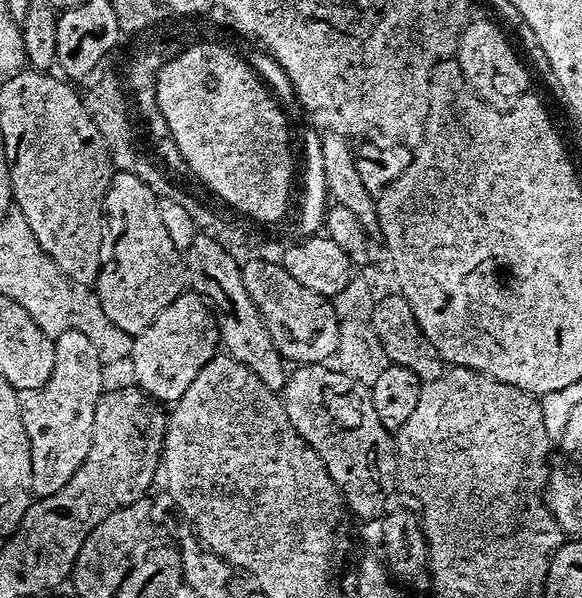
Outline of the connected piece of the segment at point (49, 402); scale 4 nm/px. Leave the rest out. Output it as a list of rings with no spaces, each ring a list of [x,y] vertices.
[[[67,330],[53,340],[55,366],[41,388],[20,401],[21,421],[29,443],[29,491],[34,497],[54,496],[67,484],[91,450],[91,430],[97,399],[101,396],[99,361],[91,342],[79,330]]]

